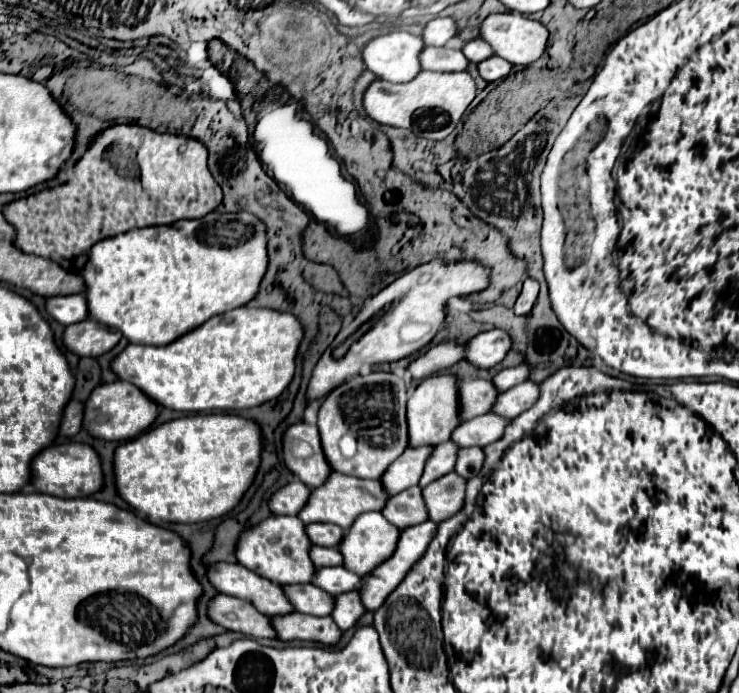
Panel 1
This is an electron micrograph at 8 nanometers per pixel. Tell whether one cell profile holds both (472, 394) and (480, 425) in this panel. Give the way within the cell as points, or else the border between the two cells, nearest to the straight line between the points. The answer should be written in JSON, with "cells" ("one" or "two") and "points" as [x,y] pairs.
{"cells":"two","points":[[462,421],[467,421],[468,419],[475,418],[475,416],[488,414],[492,411]]}

